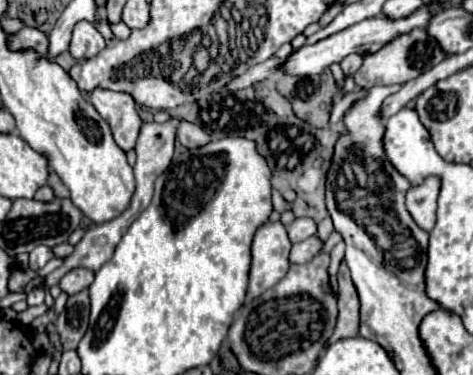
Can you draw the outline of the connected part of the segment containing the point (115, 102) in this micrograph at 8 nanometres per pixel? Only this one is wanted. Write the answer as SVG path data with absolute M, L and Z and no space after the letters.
M94 88L90 94L90 102L98 110L98 114L110 124L116 144L124 152L130 152L136 144L138 130L142 124L134 98L126 92Z

